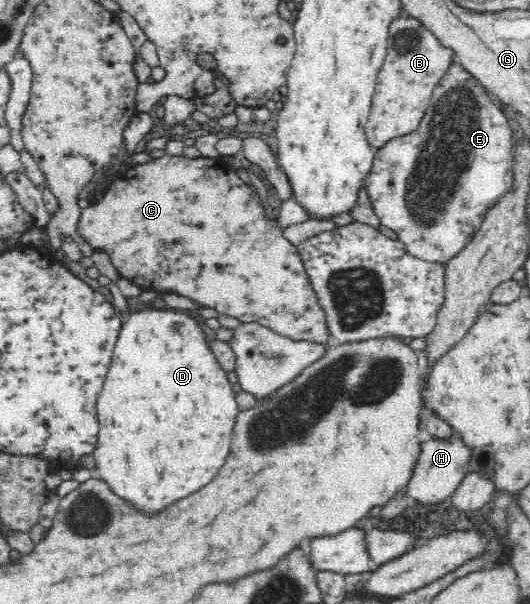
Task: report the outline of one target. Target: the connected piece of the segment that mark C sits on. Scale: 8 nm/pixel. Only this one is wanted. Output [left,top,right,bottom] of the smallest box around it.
[79,156,329,344]

